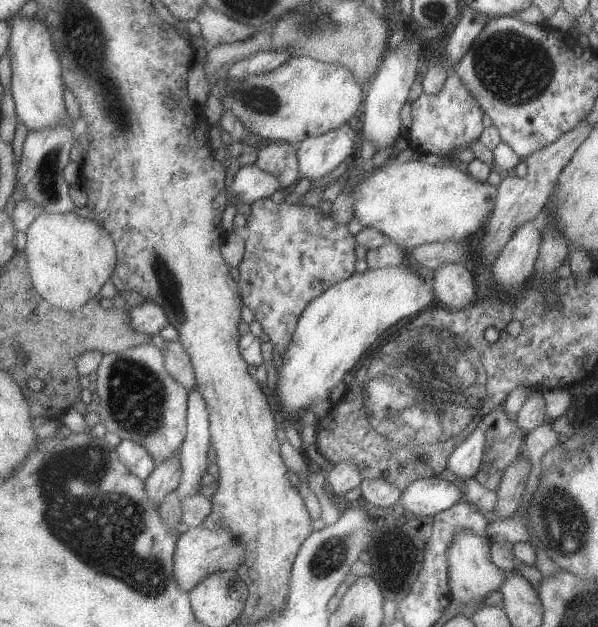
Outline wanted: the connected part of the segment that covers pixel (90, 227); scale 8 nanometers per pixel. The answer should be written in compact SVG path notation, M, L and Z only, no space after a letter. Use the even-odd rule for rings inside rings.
M71 212L39 214L25 232L26 263L33 288L51 306L68 311L81 308L107 280L116 263L114 242L97 222Z

